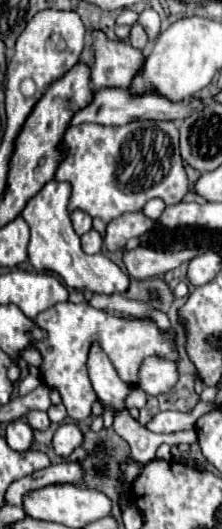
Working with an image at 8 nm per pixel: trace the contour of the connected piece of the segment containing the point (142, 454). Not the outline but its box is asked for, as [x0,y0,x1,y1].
[113,413,195,465]

